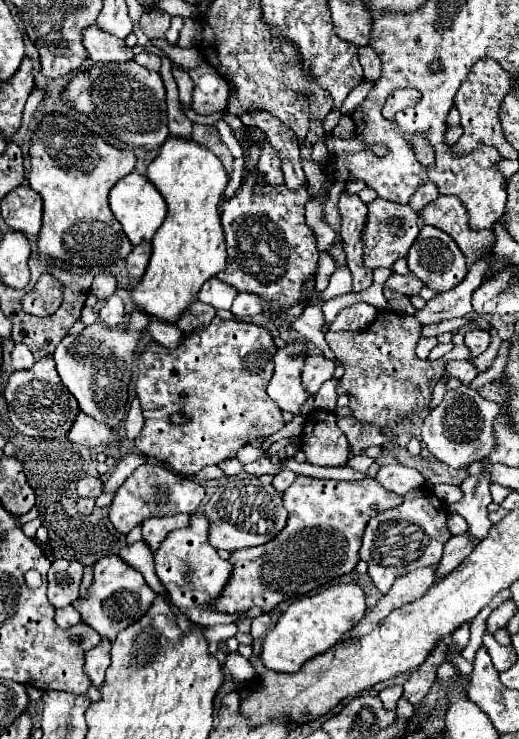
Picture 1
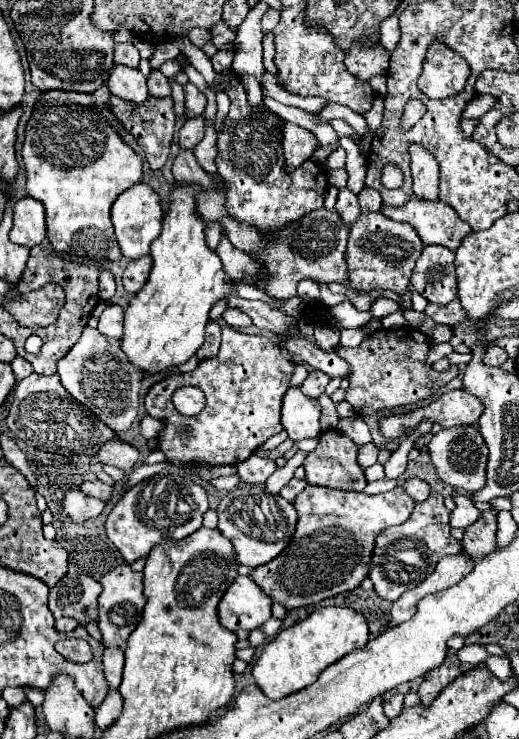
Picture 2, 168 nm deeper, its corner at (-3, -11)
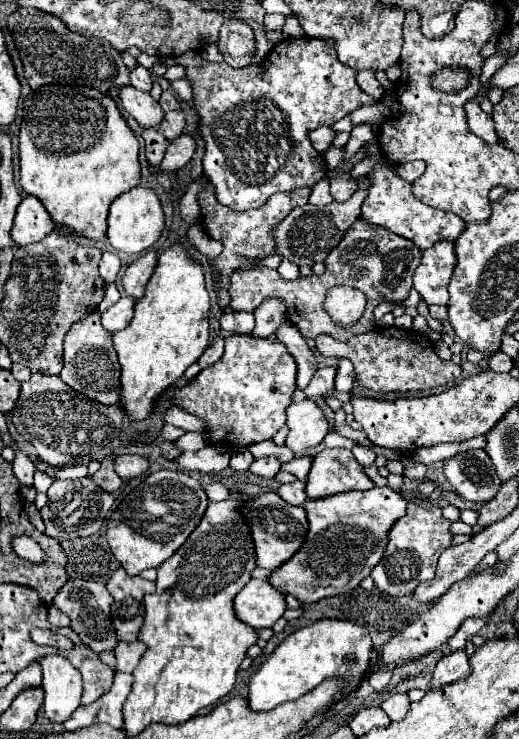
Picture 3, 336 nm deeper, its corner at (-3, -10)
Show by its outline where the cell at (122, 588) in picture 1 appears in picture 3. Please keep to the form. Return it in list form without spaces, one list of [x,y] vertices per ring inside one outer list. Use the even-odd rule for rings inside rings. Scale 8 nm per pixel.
[[[117,568],[107,582],[107,590],[113,596],[111,620],[117,640],[137,640],[137,632],[145,614],[143,596],[147,592],[155,592],[155,582],[143,580],[141,576],[129,576],[123,568]]]

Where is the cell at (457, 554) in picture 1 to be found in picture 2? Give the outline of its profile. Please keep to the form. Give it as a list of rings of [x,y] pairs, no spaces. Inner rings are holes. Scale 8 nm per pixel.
[[[497,509],[483,511],[479,519],[465,529],[463,551],[473,557],[485,557],[495,549],[495,533],[497,533]]]

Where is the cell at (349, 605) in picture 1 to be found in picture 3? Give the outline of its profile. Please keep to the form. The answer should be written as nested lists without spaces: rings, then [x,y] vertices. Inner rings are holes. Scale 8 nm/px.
[[[321,618],[311,622],[293,634],[289,634],[275,652],[265,660],[257,674],[249,682],[249,706],[255,712],[265,712],[283,702],[297,700],[299,696],[311,692],[319,682],[329,676],[345,676],[357,682],[365,668],[369,666],[371,638],[367,628],[349,620]]]

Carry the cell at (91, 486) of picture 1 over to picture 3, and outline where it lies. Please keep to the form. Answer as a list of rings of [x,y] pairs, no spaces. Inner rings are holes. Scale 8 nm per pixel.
[[[111,456],[101,462],[99,472],[95,472],[91,478],[93,478],[93,482],[99,484],[105,492],[115,492],[115,490],[121,486],[121,482],[123,482],[123,480],[115,474],[115,470],[113,470],[113,458],[111,458]]]

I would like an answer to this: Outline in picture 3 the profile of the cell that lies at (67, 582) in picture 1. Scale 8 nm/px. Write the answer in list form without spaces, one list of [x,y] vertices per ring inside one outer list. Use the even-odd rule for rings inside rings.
[[[83,578],[67,580],[65,586],[57,592],[57,596],[53,598],[51,604],[71,618],[71,628],[79,634],[79,638],[87,646],[91,646],[91,650],[95,650],[99,654],[103,650],[113,650],[115,648],[117,640],[115,640],[115,632],[111,630],[111,610],[109,610],[111,594],[107,592],[103,582],[83,580]]]

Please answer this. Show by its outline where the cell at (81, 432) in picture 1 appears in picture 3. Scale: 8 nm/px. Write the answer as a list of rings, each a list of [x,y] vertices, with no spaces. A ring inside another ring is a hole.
[[[133,454],[115,456],[115,472],[121,478],[135,478],[143,474],[147,468],[149,468],[149,462],[143,456],[133,456]]]

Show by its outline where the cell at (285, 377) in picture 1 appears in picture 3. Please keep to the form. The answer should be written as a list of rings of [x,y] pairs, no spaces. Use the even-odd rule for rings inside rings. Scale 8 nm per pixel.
[[[305,398],[303,402],[291,402],[287,408],[287,446],[297,454],[309,446],[323,442],[329,432],[329,422],[315,400]]]

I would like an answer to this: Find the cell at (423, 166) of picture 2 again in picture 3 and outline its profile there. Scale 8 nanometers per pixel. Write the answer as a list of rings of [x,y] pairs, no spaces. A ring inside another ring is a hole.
[[[417,160],[417,162],[407,162],[407,164],[399,164],[399,166],[397,166],[397,174],[399,174],[405,182],[415,182],[423,172],[425,172],[425,162],[421,162],[421,160]]]

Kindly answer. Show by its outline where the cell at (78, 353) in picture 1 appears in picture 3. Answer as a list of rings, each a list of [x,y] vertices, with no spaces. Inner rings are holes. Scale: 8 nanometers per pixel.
[[[99,312],[89,314],[85,320],[79,320],[71,326],[65,336],[65,364],[61,370],[61,380],[71,386],[75,392],[101,402],[101,404],[119,404],[121,400],[121,364],[113,348],[111,334],[103,330]],[[113,362],[113,364],[109,364]]]

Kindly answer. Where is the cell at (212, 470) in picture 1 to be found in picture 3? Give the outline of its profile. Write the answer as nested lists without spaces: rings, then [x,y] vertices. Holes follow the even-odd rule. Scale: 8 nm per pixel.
[[[245,450],[245,452],[235,452],[235,454],[231,456],[229,468],[231,468],[233,472],[247,472],[247,468],[249,468],[251,462],[253,462],[253,456],[251,456],[249,450]]]

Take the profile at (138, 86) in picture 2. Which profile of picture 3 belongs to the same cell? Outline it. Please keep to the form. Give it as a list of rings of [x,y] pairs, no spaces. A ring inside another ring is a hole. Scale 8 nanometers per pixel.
[[[121,86],[119,98],[121,98],[121,104],[127,110],[127,114],[131,114],[143,128],[155,126],[163,120],[163,110],[161,110],[159,102],[155,102],[151,98],[149,92],[137,90],[135,86]]]

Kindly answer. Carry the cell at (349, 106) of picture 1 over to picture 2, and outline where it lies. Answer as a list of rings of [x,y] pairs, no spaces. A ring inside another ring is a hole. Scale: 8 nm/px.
[[[343,137],[339,139],[339,143],[345,149],[347,156],[345,169],[348,173],[348,181],[346,187],[357,195],[365,186],[367,156],[361,154],[359,146],[351,137]]]

